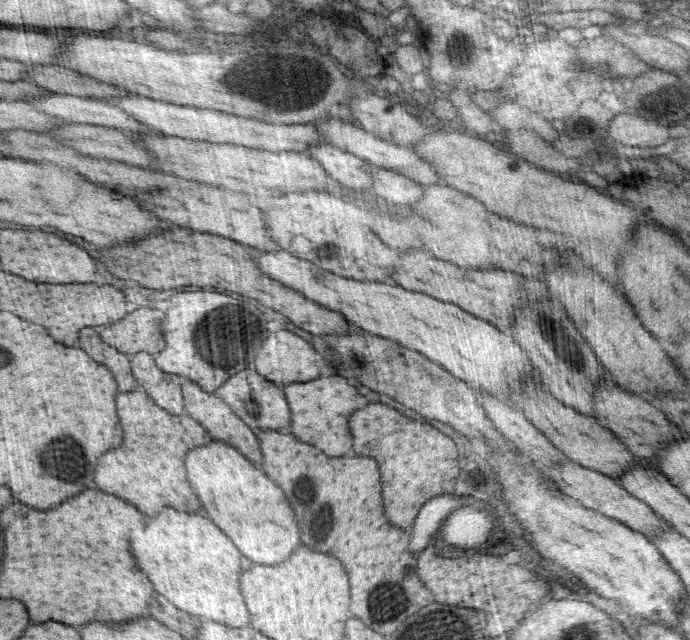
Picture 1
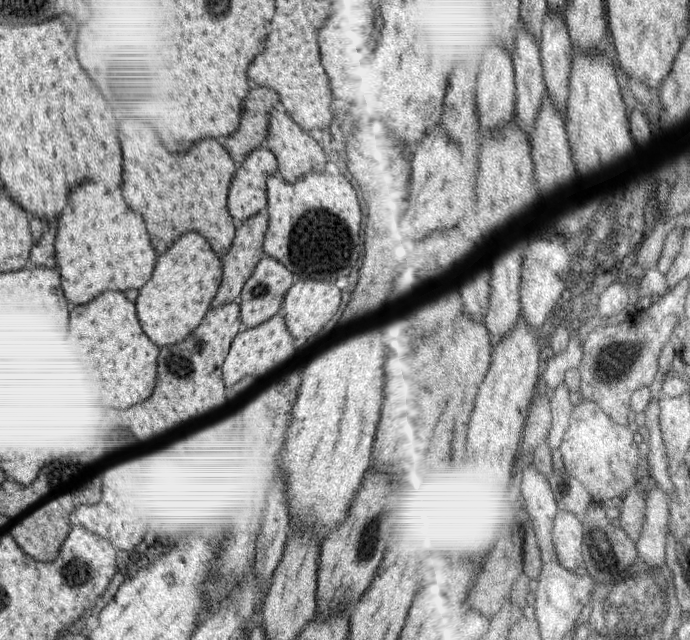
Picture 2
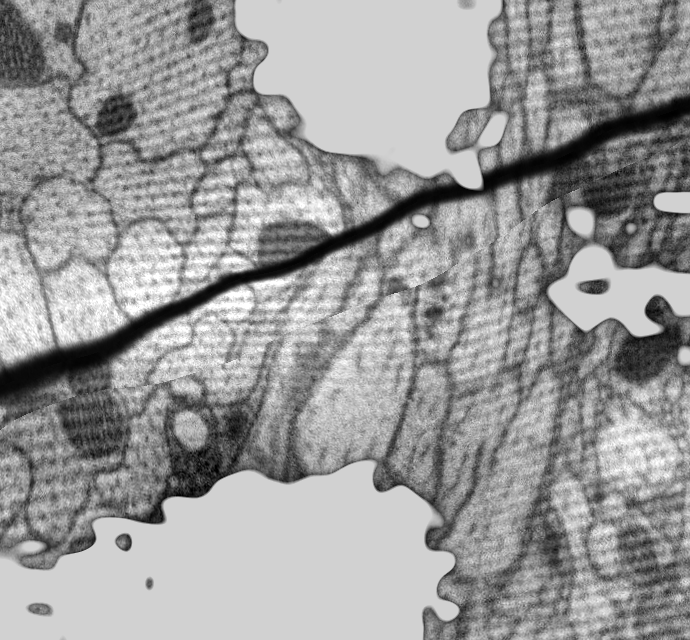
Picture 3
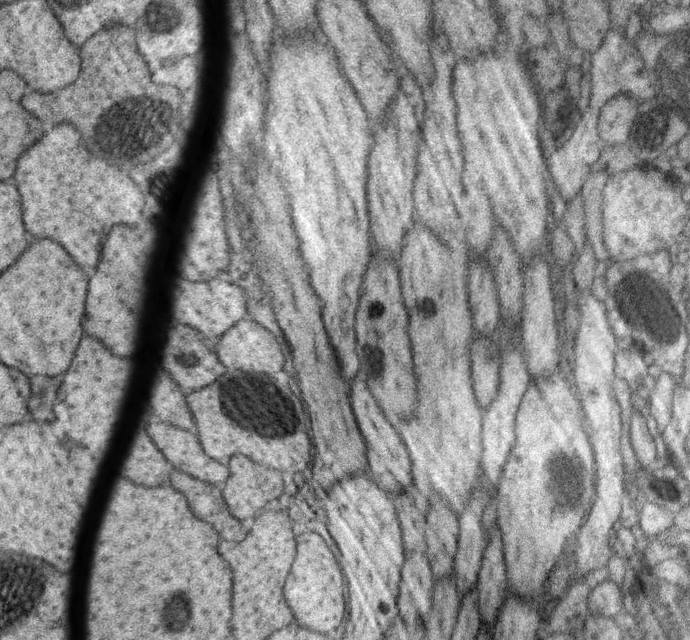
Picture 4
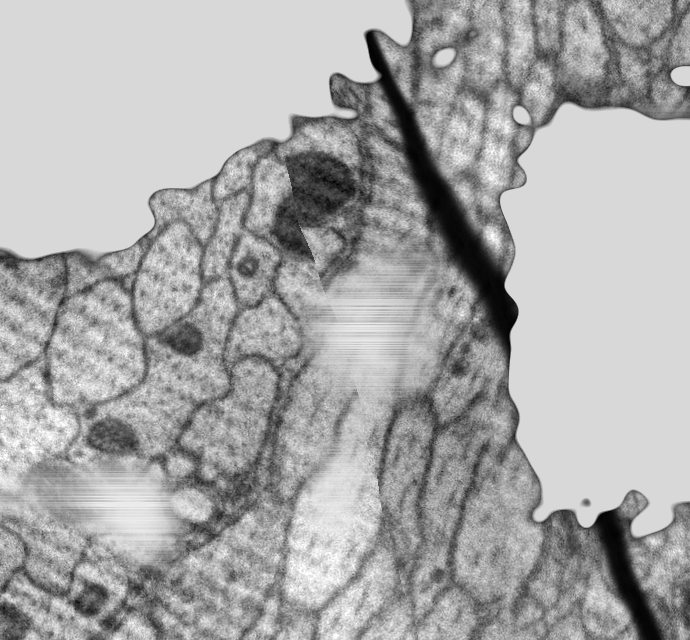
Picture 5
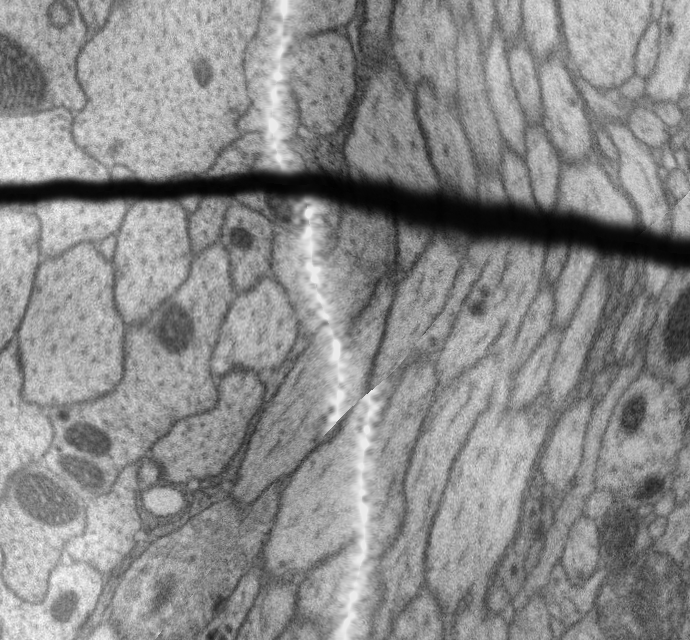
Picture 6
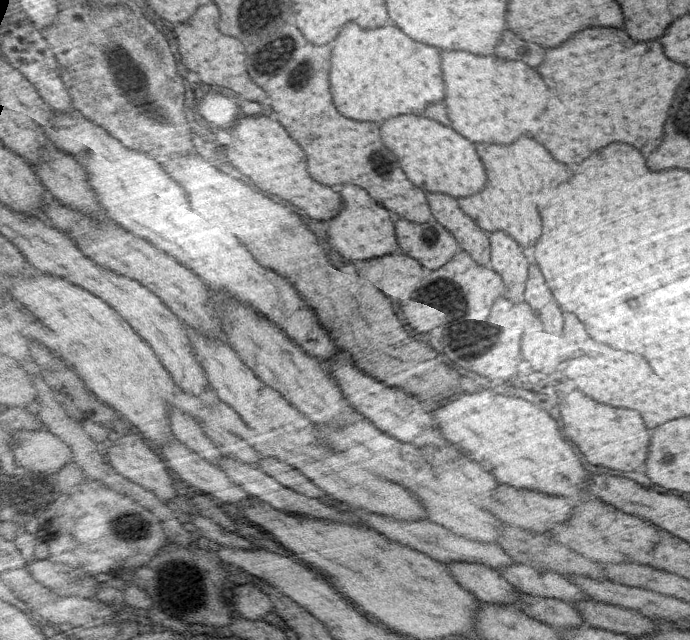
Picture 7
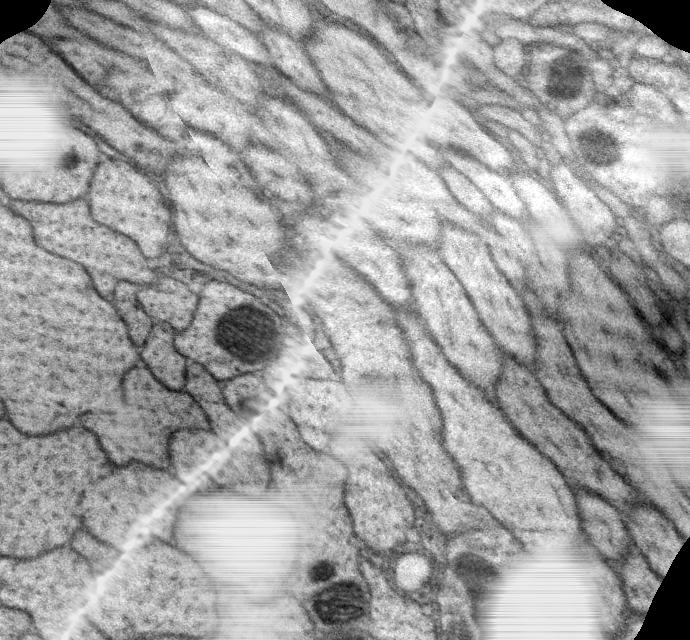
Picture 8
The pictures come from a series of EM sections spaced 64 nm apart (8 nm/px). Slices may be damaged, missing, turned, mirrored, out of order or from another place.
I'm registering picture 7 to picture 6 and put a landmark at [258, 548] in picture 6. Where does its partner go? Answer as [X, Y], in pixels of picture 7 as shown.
[104, 131]

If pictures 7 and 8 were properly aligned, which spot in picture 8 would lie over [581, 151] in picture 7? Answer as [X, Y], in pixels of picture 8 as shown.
[62, 431]

